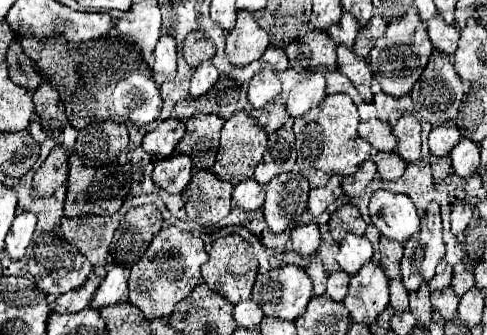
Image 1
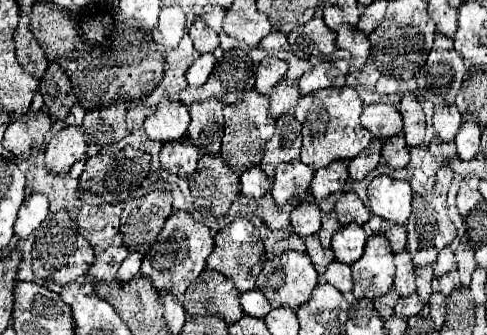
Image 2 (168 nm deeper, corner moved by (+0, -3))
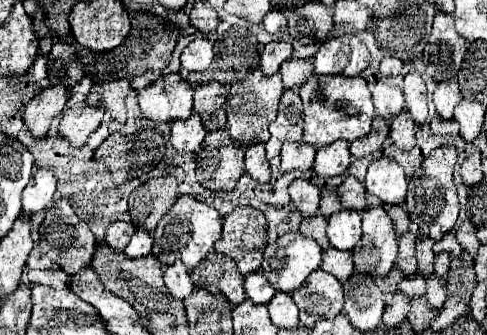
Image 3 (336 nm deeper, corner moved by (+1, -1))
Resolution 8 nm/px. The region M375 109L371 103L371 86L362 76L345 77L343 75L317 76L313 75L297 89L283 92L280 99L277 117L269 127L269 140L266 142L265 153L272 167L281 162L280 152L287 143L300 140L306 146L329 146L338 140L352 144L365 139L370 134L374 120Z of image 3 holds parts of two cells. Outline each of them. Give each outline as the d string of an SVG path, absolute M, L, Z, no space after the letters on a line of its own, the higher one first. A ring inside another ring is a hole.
M313 75L299 87L299 96L303 104L303 134L301 141L306 146L329 146L338 140L352 144L365 139L370 134L375 109L371 103L371 86L362 76L345 77L343 75Z
M289 89L283 92L280 99L277 117L269 127L269 140L266 142L265 153L272 167L281 162L280 152L287 143L299 142L303 134L303 104L299 90Z

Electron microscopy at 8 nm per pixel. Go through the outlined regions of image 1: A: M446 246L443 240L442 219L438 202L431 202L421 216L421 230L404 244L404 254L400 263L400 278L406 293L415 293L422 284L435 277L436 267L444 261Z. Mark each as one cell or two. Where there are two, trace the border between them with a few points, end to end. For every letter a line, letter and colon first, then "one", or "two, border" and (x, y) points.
A: one

